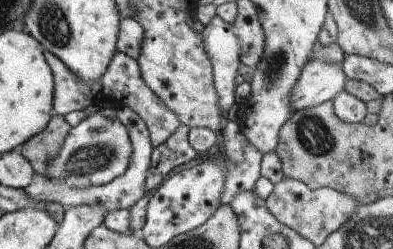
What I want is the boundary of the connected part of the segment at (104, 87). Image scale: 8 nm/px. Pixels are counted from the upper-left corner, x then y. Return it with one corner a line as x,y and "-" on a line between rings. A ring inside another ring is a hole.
47,50
43,51
43,56
46,57
47,64
55,76
55,112
57,115
64,116
68,112
84,110
89,104
98,104
103,107
109,104
109,107
131,108
133,112
137,112
145,122
149,131
149,138
154,147
161,146
179,127
182,126
182,121
175,112
167,108
163,104
163,100
159,100
159,96
142,78
142,71
139,68
138,59
127,56
125,52
115,52
114,58
111,60
110,66
105,74
101,76
101,80
87,84
81,78
75,76
75,72
71,72
71,68
67,68
59,57

